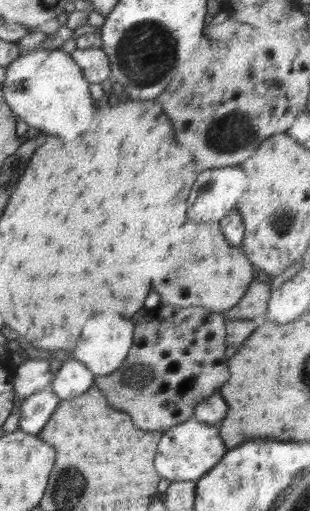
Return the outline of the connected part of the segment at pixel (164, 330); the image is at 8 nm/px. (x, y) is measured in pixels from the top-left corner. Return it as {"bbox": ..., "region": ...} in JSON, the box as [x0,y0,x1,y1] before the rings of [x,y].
{"bbox":[93,304,229,431],"region":[[[159,304],[156,308],[148,311],[144,318],[141,318],[134,324],[133,345],[131,346],[128,356],[124,362],[113,373],[106,376],[95,376],[93,386],[99,388],[105,394],[105,400],[111,407],[122,411],[131,416],[131,421],[138,429],[145,431],[165,431],[181,422],[186,422],[192,418],[194,409],[197,404],[206,400],[211,394],[216,393],[216,390],[224,384],[224,380],[228,382],[229,370],[226,367],[226,356],[224,354],[225,342],[225,316],[222,313],[213,312],[203,308],[202,306],[179,308],[170,304]]]}

